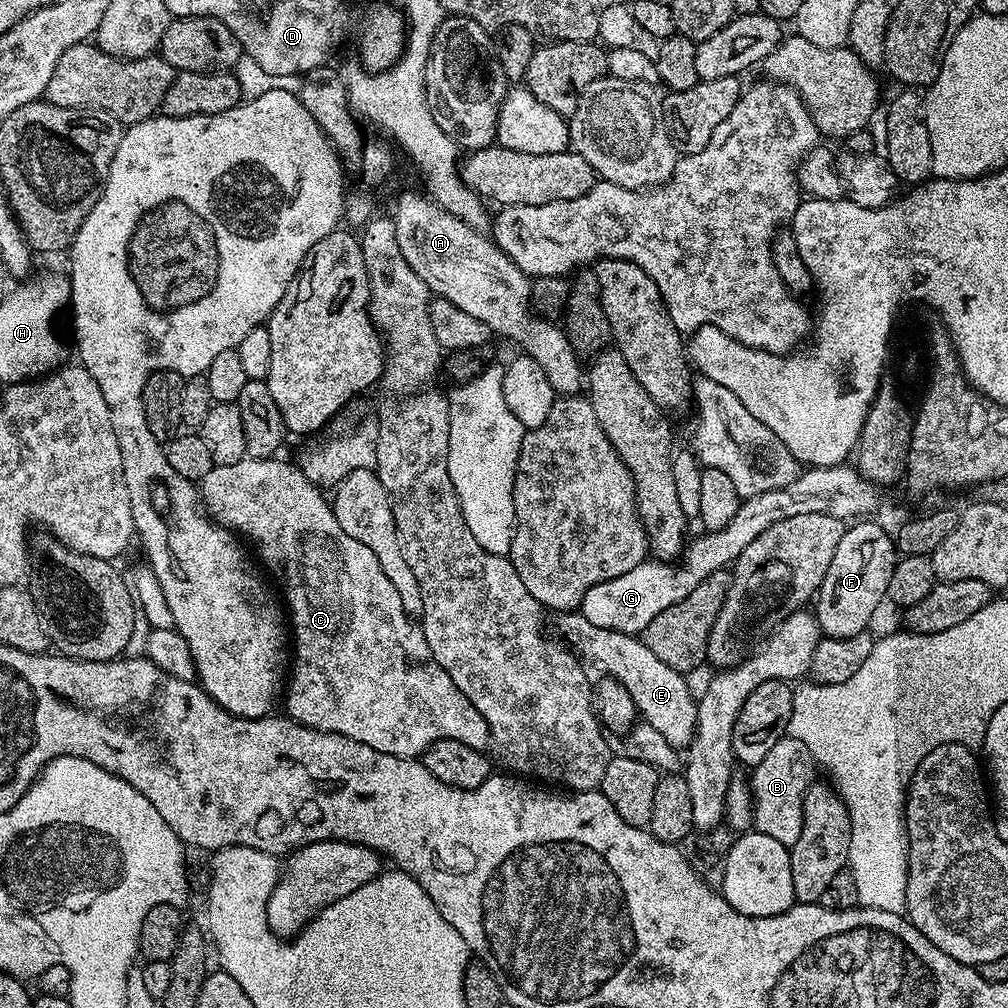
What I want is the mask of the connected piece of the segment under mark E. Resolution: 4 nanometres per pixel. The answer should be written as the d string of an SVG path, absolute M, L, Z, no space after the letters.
M573 610L555 617L556 628L561 632L563 643L580 658L589 673L597 677L612 676L621 684L636 703L636 711L643 723L654 726L666 742L680 750L692 743L696 734L697 697L692 697L685 677L678 670L666 666L650 646L644 644L639 635L611 632L602 626L594 626L579 611Z

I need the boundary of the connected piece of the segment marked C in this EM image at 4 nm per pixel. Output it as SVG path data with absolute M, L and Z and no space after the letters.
M246 458L242 462L234 462L234 466L213 466L210 474L206 474L204 480L199 481L198 491L202 497L202 503L211 519L217 524L224 525L225 528L239 534L249 545L256 544L255 555L260 555L259 563L269 568L274 575L280 579L280 584L284 587L283 599L286 601L287 611L290 613L290 628L294 633L294 663L290 668L290 685L286 690L286 700L288 696L288 709L287 715L293 720L297 720L299 724L304 724L307 728L313 728L319 732L334 732L342 734L346 738L354 738L354 742L362 742L362 746L370 746L373 750L382 750L382 754L394 754L395 756L406 756L409 758L419 757L427 750L435 740L442 738L454 738L461 740L466 746L474 746L475 748L484 750L489 747L490 741L488 738L488 727L486 726L486 718L482 718L482 714L478 714L478 710L474 710L474 706L470 702L470 698L466 698L462 694L462 690L458 690L458 686L454 686L454 682L450 678L450 674L446 674L446 670L442 670L442 666L438 666L438 662L434 662L434 654L430 654L430 646L426 646L426 638L424 637L424 630L420 627L419 623L413 617L408 615L408 611L402 606L402 598L398 598L398 590L394 590L394 582L390 582L390 578L386 578L386 574L382 570L382 566L378 566L378 558L374 558L374 550L370 550L370 546L366 546L362 542L358 542L358 538L350 538L350 534L346 534L346 530L342 530L342 526L338 526L338 518L334 514L329 497L323 496L321 489L310 478L306 478L306 474L295 463L287 464L286 461L280 460L281 458L273 458L271 460L254 460Z

